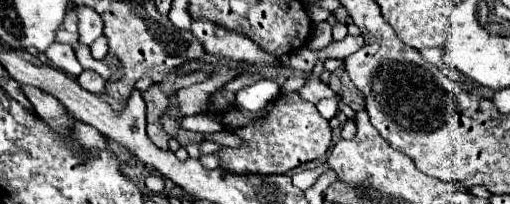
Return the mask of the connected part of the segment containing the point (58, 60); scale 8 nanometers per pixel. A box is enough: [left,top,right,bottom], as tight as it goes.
[46,43,82,75]

